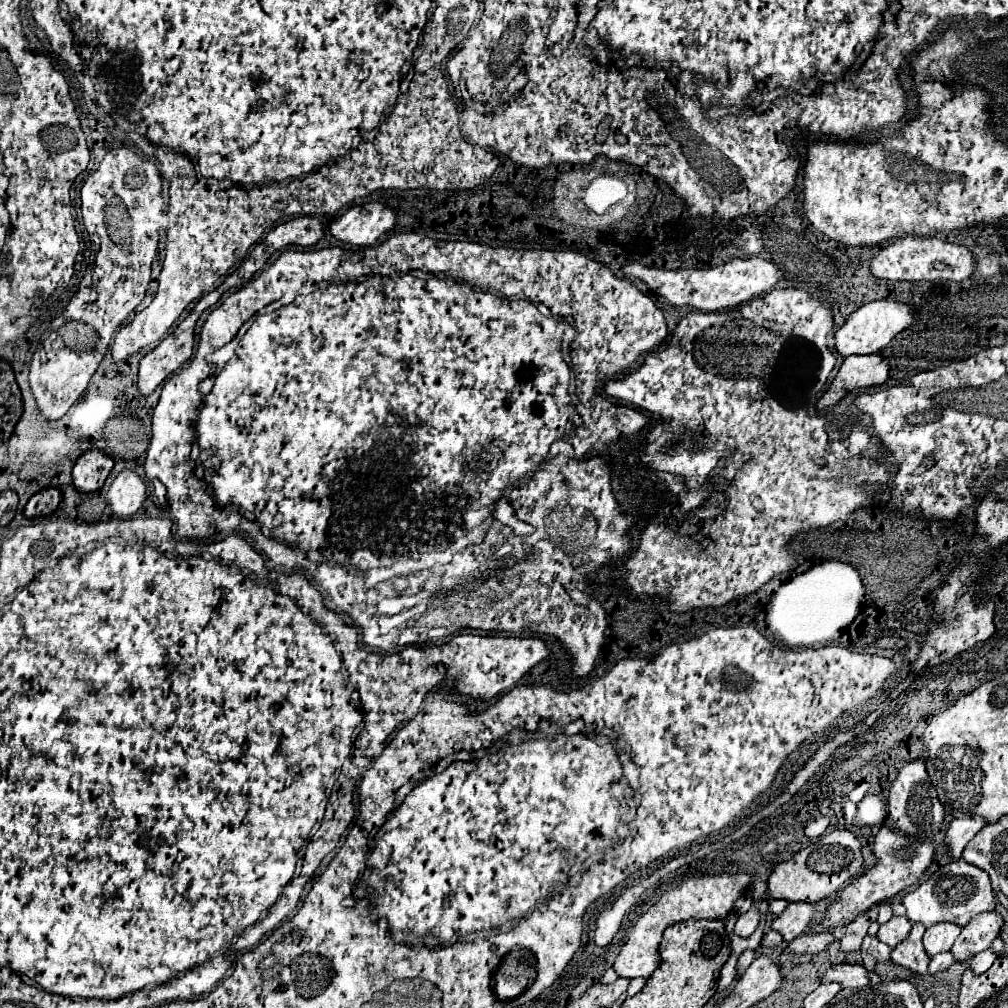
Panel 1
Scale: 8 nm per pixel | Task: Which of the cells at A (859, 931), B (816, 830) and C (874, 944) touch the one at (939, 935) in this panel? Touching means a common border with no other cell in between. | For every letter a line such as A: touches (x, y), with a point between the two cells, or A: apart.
A: apart
B: apart
C: apart

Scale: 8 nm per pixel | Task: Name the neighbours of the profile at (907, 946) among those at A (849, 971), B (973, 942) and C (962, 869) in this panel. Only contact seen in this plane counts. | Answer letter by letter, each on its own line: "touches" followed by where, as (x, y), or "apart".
A: apart
B: apart
C: touches (920, 922)

